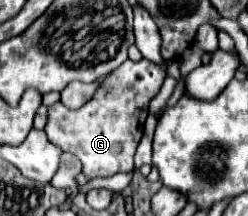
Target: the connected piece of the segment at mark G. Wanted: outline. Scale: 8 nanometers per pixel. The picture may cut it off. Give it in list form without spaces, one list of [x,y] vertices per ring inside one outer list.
[[[126,60],[118,70],[108,74],[108,80],[104,82],[104,86],[82,108],[68,110],[60,102],[56,102],[54,106],[48,108],[50,118],[48,118],[46,134],[48,134],[50,142],[54,142],[60,150],[72,152],[74,156],[78,156],[78,160],[82,162],[82,172],[88,178],[134,171],[134,154],[136,154],[136,146],[142,138],[142,128],[144,128],[146,116],[148,116],[148,104],[158,94],[164,78],[166,78],[166,66],[156,66],[150,60],[140,60],[140,62]]]

